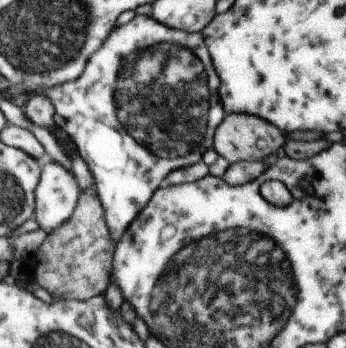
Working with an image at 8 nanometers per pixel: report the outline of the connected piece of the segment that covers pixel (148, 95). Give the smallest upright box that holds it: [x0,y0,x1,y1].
[43,16,227,241]

